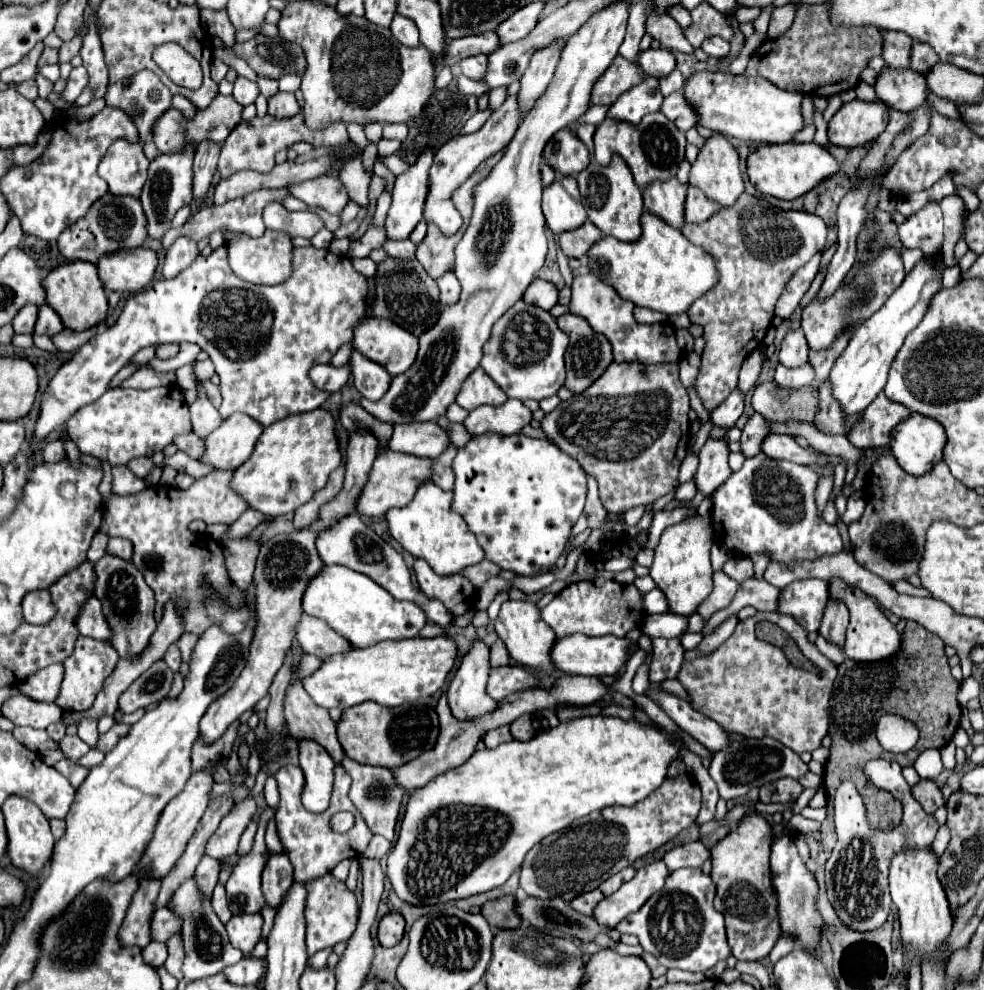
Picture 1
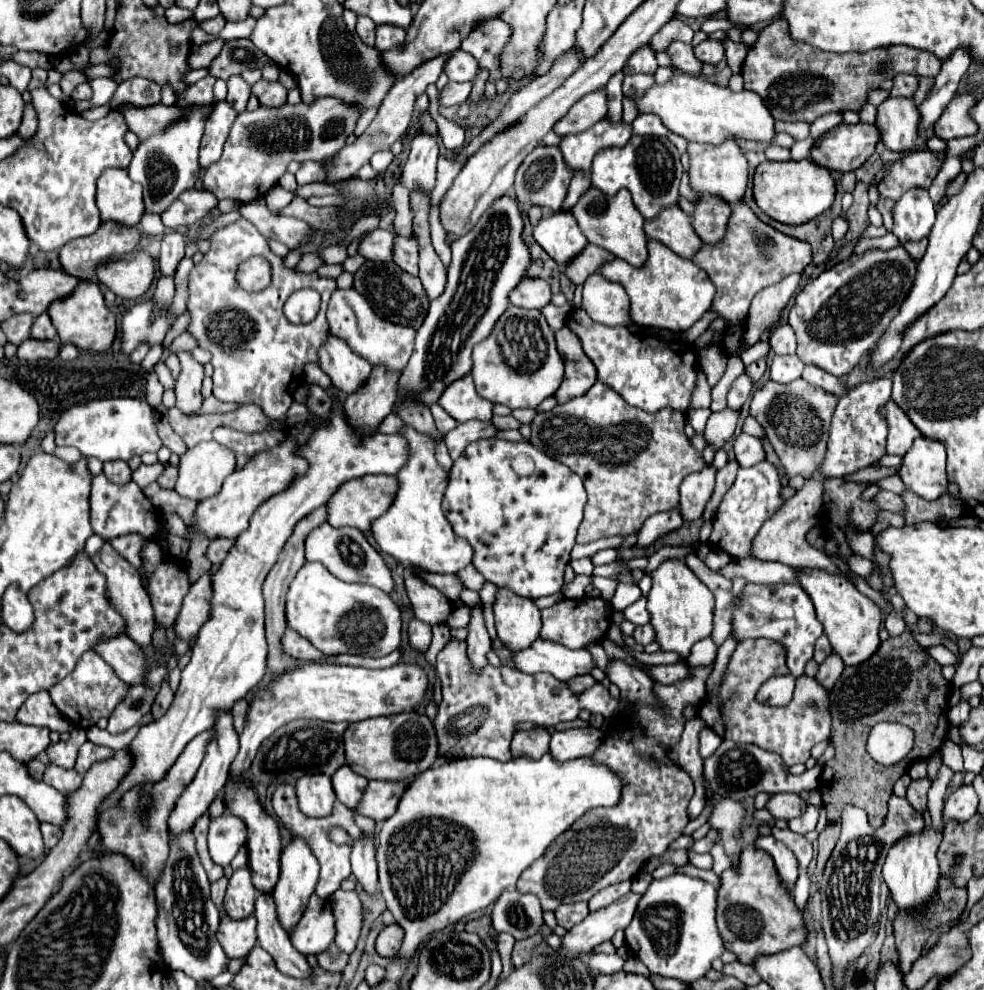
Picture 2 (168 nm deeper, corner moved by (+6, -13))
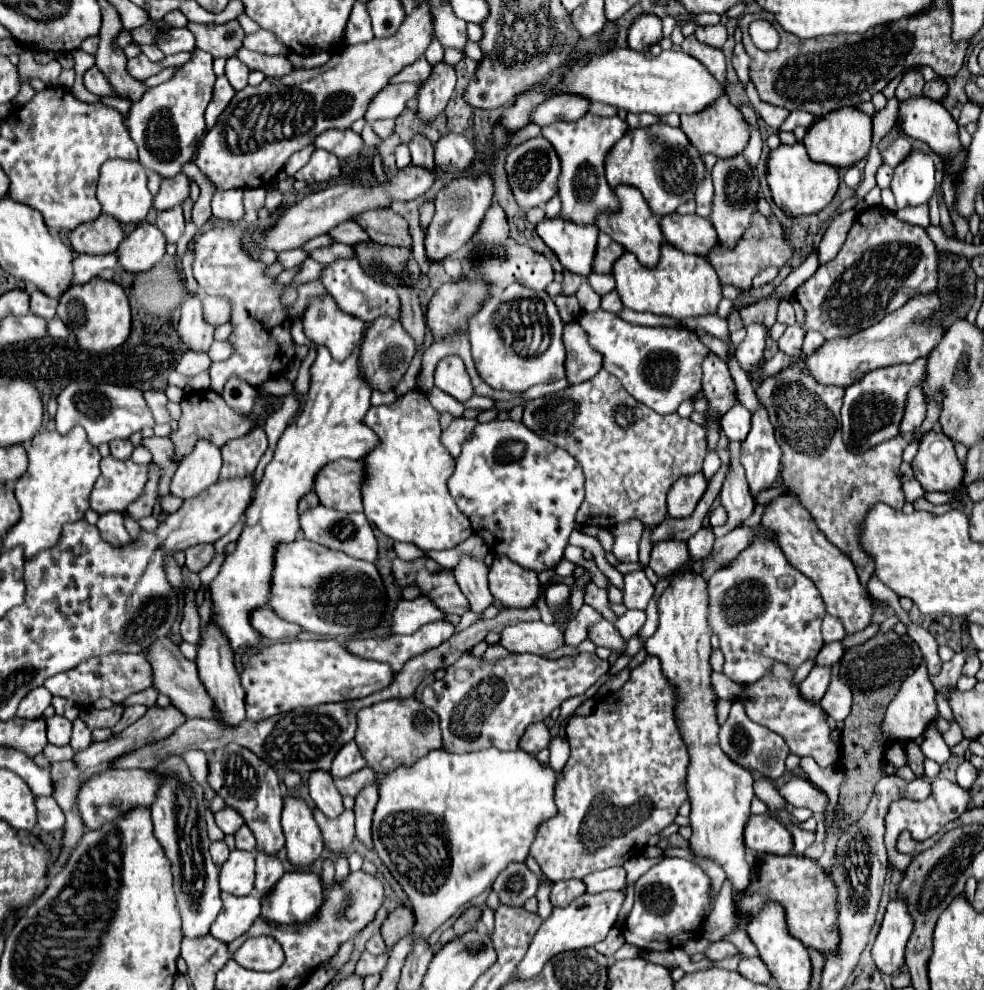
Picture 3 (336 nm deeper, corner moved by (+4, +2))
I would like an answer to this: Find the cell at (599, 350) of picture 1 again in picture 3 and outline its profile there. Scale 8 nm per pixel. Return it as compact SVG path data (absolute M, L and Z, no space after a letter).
M568 322L564 326L562 340L564 348L568 350L564 362L568 384L578 384L596 376L596 372L602 368L602 356L590 348L588 336L584 336L584 330L578 322Z

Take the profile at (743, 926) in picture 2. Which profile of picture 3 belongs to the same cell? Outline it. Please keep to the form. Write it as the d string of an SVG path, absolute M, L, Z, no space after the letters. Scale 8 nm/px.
M764 854L750 886L744 892L734 892L738 916L746 926L752 916L756 916L766 902L776 902L784 908L788 932L798 938L806 948L816 948L822 954L834 952L838 948L838 928L836 928L836 888L832 878L810 858L796 856L776 856Z

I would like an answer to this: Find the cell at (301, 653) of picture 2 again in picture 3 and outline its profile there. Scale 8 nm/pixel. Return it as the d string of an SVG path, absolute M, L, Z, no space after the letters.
M258 608L252 612L252 626L268 640L272 642L282 642L288 638L294 638L302 632L302 628L298 624L280 620L280 616L276 616L276 612L272 612L272 608Z

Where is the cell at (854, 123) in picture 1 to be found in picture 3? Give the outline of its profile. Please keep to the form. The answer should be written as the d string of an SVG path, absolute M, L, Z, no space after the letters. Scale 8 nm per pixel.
M854 106L838 108L836 112L828 112L826 116L818 118L804 136L804 146L814 162L826 162L836 168L848 168L854 166L858 160L862 160L872 146L872 118L864 112L860 112Z

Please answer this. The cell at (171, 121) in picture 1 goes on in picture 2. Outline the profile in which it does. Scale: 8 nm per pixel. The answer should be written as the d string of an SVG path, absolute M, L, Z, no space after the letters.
M162 103L142 109L134 105L120 105L118 111L122 113L128 129L138 135L138 139L146 139L146 135L154 135L154 131L162 131L162 127L168 127L172 119L182 117L182 109L166 107Z

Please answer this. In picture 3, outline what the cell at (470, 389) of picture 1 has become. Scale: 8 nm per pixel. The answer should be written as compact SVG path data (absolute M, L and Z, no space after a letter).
M446 356L438 362L436 372L434 372L434 384L436 388L450 394L452 398L456 398L462 404L474 396L470 376L460 356Z

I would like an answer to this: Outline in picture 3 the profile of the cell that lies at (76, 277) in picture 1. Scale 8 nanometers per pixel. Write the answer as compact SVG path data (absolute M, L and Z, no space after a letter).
M94 276L86 284L70 286L62 296L58 312L64 318L62 322L74 332L80 348L90 352L118 348L130 334L130 306L124 290L100 276Z

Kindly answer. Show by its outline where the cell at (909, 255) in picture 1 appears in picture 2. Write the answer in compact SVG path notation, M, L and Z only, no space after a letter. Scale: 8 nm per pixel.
M924 237L924 239L920 239L920 241L908 241L908 243L904 243L906 251L908 251L914 259L920 259L920 257L924 255L926 245L928 245L928 239L926 239L926 237Z

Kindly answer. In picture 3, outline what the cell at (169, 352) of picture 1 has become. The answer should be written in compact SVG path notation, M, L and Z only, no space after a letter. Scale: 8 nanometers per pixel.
M186 352L176 364L176 372L182 376L196 376L208 368L210 368L208 354L198 354L198 352Z

